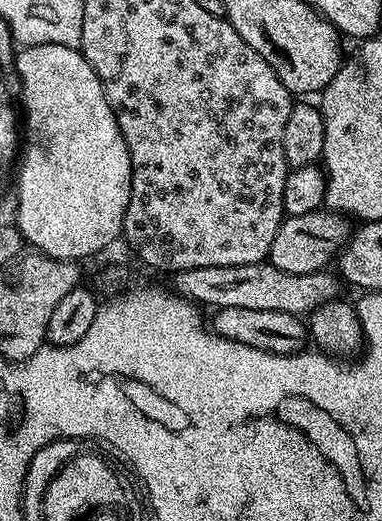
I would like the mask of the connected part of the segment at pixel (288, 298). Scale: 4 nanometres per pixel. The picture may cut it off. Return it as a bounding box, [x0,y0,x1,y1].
[172,265,339,315]

